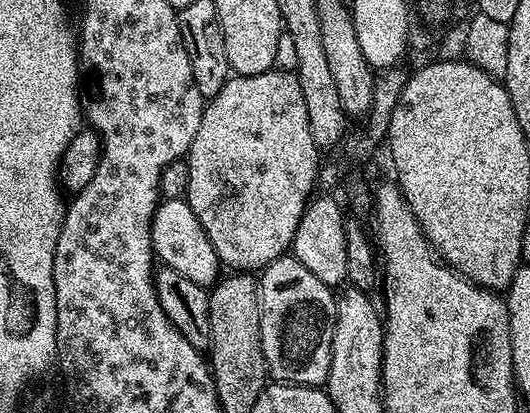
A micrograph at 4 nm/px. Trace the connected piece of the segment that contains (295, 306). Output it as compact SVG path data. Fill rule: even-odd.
M283 255L261 270L258 302L262 308L260 335L267 374L278 383L325 386L336 327L335 290L320 283L293 255Z

